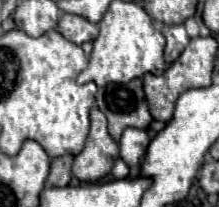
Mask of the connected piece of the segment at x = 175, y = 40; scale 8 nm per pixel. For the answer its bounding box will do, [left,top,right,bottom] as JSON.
[161,24,189,64]

